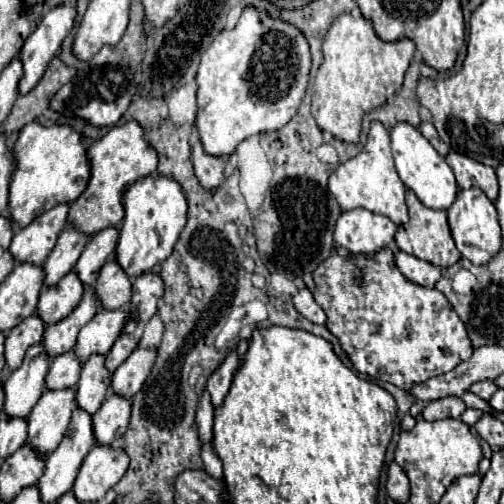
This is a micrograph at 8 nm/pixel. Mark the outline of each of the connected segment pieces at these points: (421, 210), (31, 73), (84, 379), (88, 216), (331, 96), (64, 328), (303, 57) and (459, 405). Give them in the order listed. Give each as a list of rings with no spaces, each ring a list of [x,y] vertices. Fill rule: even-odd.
[[[407,190],[405,202],[407,202],[407,208],[409,208],[409,222],[397,228],[395,244],[399,246],[399,250],[403,250],[411,256],[417,256],[421,260],[427,260],[435,266],[441,266],[441,268],[455,264],[461,258],[461,254],[455,248],[455,242],[451,238],[451,230],[447,226],[447,212],[445,210],[431,210],[431,208],[423,206],[411,190]]]
[[[63,4],[51,10],[45,10],[39,20],[35,32],[25,40],[19,60],[23,64],[23,76],[19,80],[19,94],[31,92],[41,80],[41,72],[45,72],[45,64],[53,60],[57,50],[61,48],[63,38],[71,32],[75,20],[75,4]]]
[[[93,354],[81,368],[81,378],[77,382],[77,396],[75,396],[75,404],[89,412],[95,414],[103,400],[107,398],[109,386],[111,386],[111,374],[105,370],[103,366],[105,356]]]
[[[127,122],[123,126],[115,126],[101,140],[97,140],[87,150],[91,178],[85,192],[69,204],[69,224],[77,228],[85,236],[93,236],[109,226],[119,226],[123,220],[123,204],[121,198],[129,184],[141,180],[141,176],[151,176],[157,170],[157,154],[147,146],[143,138],[143,128],[137,122]]]
[[[335,16],[323,38],[323,62],[317,70],[313,88],[311,114],[319,128],[331,132],[339,140],[359,142],[363,116],[375,106],[385,104],[387,98],[401,88],[413,52],[415,44],[409,38],[383,42],[375,34],[373,22],[365,16]]]
[[[85,288],[85,294],[83,294],[79,306],[61,322],[45,328],[43,342],[41,342],[45,348],[45,354],[49,358],[55,358],[59,354],[73,350],[77,336],[79,336],[79,330],[95,316],[97,308],[99,308],[99,300],[95,298],[91,288]]]
[[[245,8],[233,30],[223,30],[197,68],[197,132],[209,156],[231,156],[253,134],[281,130],[297,112],[311,68],[305,36],[285,22]]]
[[[441,398],[441,400],[431,400],[423,408],[423,418],[425,420],[439,420],[439,418],[459,418],[465,410],[465,404],[459,398]]]

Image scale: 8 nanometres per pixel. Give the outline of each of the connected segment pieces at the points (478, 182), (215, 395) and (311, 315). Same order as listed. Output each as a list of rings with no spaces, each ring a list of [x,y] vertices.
[[[449,152],[445,156],[447,164],[451,166],[455,178],[457,178],[457,184],[459,188],[481,188],[491,200],[497,198],[497,192],[499,192],[499,186],[497,186],[497,176],[495,176],[495,170],[491,166],[485,166],[477,160],[471,160],[463,154],[457,154],[457,152]]]
[[[231,350],[225,360],[219,364],[219,368],[209,376],[207,380],[207,390],[211,394],[211,400],[213,400],[213,406],[219,406],[225,398],[225,394],[229,392],[229,386],[231,386],[231,378],[235,374],[239,366],[239,356],[235,350]]]
[[[303,288],[299,290],[295,296],[293,296],[293,304],[295,304],[295,310],[307,318],[309,322],[313,324],[325,324],[325,312],[321,310],[321,306],[315,304],[313,300],[313,294],[309,288]]]

